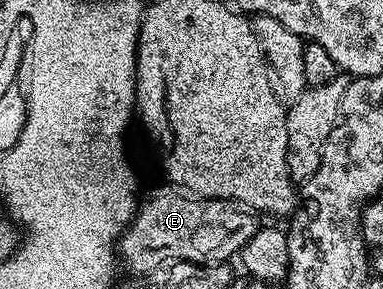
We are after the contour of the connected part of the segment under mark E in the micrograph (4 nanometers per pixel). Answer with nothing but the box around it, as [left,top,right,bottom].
[119,187,259,273]

